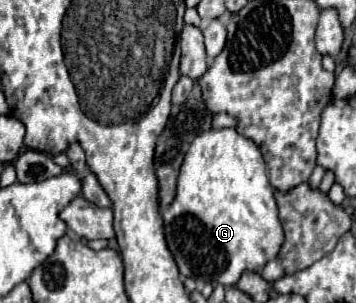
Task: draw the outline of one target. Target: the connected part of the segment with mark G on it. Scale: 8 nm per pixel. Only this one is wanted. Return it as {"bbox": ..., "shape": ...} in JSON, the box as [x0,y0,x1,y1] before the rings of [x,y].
{"bbox":[163,128,283,286],"shape":[[[223,128],[223,130],[207,130],[207,132],[201,132],[193,142],[191,142],[191,148],[187,150],[185,154],[185,160],[181,164],[181,172],[179,172],[179,180],[177,180],[177,196],[173,200],[173,204],[163,212],[163,222],[165,222],[165,236],[167,236],[167,246],[179,266],[179,272],[183,276],[189,276],[189,278],[201,278],[203,282],[211,282],[215,284],[215,280],[223,286],[235,286],[235,282],[241,278],[243,272],[247,270],[253,270],[253,272],[259,272],[261,266],[265,266],[265,262],[269,262],[269,258],[275,258],[279,254],[279,248],[281,248],[281,242],[283,242],[283,228],[281,228],[281,222],[279,222],[279,216],[277,216],[277,204],[275,204],[275,192],[269,184],[269,178],[267,178],[267,170],[265,170],[265,162],[263,162],[263,156],[259,152],[259,148],[245,136],[241,136],[237,130],[233,128]]]}

